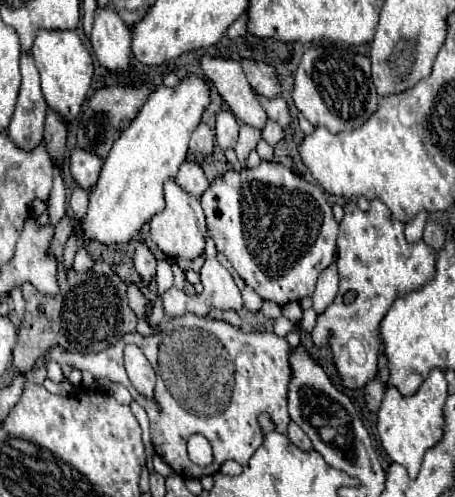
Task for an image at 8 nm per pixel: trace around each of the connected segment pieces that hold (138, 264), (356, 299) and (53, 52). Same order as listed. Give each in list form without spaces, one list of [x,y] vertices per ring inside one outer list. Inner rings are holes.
[[[138,238],[136,252],[134,252],[134,268],[140,274],[140,284],[144,288],[148,288],[150,282],[154,282],[154,278],[156,278],[156,258],[150,252],[150,248],[146,246],[144,238]]]
[[[378,198],[370,200],[370,210],[364,212],[356,202],[344,206],[344,220],[340,222],[338,236],[338,274],[340,290],[332,306],[318,316],[316,328],[312,332],[314,346],[322,348],[330,344],[332,362],[338,370],[340,384],[348,390],[364,388],[370,380],[376,378],[378,354],[382,348],[378,326],[396,300],[396,296],[406,296],[412,290],[418,290],[434,276],[436,252],[424,242],[408,242],[404,236],[404,222],[394,218],[384,202]],[[356,338],[366,350],[366,362],[356,364],[348,354],[348,340]]]
[[[40,30],[32,46],[32,58],[42,78],[42,94],[46,98],[46,104],[52,112],[60,114],[60,120],[66,126],[72,124],[80,114],[82,102],[94,76],[94,60],[88,48],[82,44],[80,36],[74,30]]]

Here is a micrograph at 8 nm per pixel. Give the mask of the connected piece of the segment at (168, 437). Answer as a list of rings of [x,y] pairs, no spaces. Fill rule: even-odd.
[[[184,314],[184,316],[172,318],[162,330],[158,330],[152,336],[144,338],[136,332],[124,334],[124,338],[120,338],[116,344],[108,346],[106,350],[98,354],[68,354],[66,350],[50,350],[46,356],[46,362],[56,360],[58,364],[70,364],[78,370],[88,370],[92,372],[96,380],[108,378],[110,382],[124,384],[130,390],[132,398],[148,412],[150,436],[152,436],[156,454],[160,454],[164,462],[168,462],[178,476],[202,478],[202,476],[216,474],[226,460],[236,460],[242,466],[248,464],[248,460],[262,446],[262,440],[264,440],[258,428],[258,422],[256,422],[258,414],[262,412],[272,414],[272,420],[276,422],[276,430],[286,434],[286,428],[290,424],[290,418],[288,418],[288,382],[292,380],[290,354],[292,354],[292,346],[286,342],[286,338],[278,338],[274,332],[246,334],[240,328],[234,328],[222,320],[214,320],[208,316],[196,316],[196,314]],[[126,344],[136,344],[144,352],[144,356],[150,360],[152,368],[156,370],[156,390],[154,390],[156,402],[150,402],[144,396],[140,396],[130,384],[124,372],[124,364],[122,364],[122,350]],[[190,434],[202,434],[212,444],[214,462],[210,466],[202,468],[188,458],[186,440],[190,438]]]

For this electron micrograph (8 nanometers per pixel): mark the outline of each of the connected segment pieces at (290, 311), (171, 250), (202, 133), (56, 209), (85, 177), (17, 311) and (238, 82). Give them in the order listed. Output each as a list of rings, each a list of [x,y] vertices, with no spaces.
[[[292,302],[282,308],[282,314],[293,322],[299,322],[302,318],[303,311],[298,302]]]
[[[168,180],[164,184],[164,196],[166,196],[164,212],[156,214],[150,220],[152,242],[168,256],[178,256],[178,258],[184,258],[184,260],[198,258],[200,254],[204,254],[204,240],[206,240],[206,234],[208,234],[200,200],[196,196],[188,194],[182,186],[178,186],[176,180]]]
[[[200,122],[190,136],[190,150],[206,156],[212,152],[212,148],[214,148],[214,134],[210,132],[210,128],[204,122]]]
[[[54,168],[54,186],[48,198],[48,224],[54,226],[58,224],[64,216],[66,216],[68,208],[66,208],[66,190],[64,190],[64,182],[62,182],[62,174],[58,168]]]
[[[74,148],[70,152],[68,164],[70,164],[70,172],[72,172],[76,184],[90,190],[98,180],[98,174],[102,168],[102,158],[96,154],[88,154],[86,150]]]
[[[16,286],[14,290],[12,290],[12,302],[14,302],[14,316],[12,316],[12,320],[14,322],[22,322],[22,314],[24,314],[24,300],[22,300],[22,290],[20,290],[20,286]]]
[[[208,56],[200,60],[200,66],[210,78],[210,82],[216,86],[222,100],[230,106],[230,110],[244,124],[262,130],[268,118],[260,102],[256,100],[242,66],[228,58],[208,58]]]

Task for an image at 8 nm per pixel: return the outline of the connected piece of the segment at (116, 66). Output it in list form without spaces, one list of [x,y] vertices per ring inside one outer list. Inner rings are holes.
[[[108,6],[96,8],[94,26],[90,34],[96,58],[108,70],[124,70],[130,62],[130,26]]]

